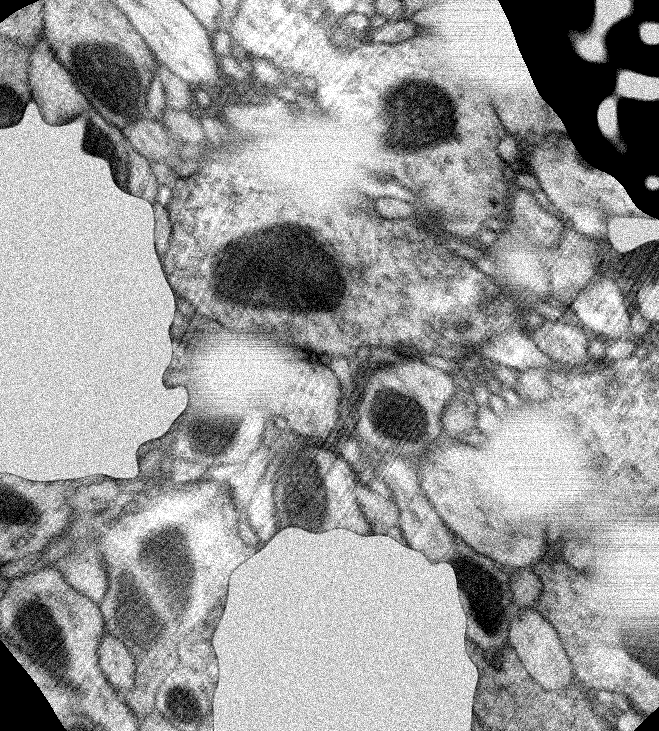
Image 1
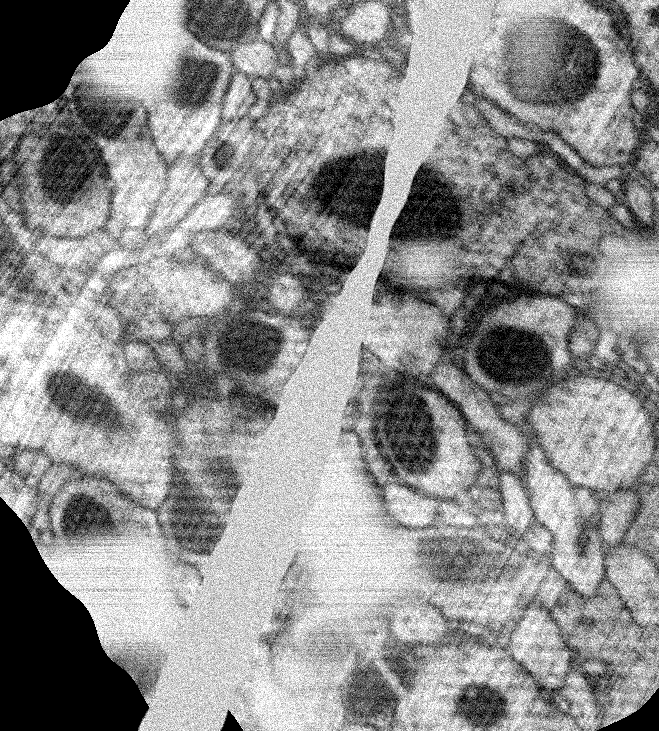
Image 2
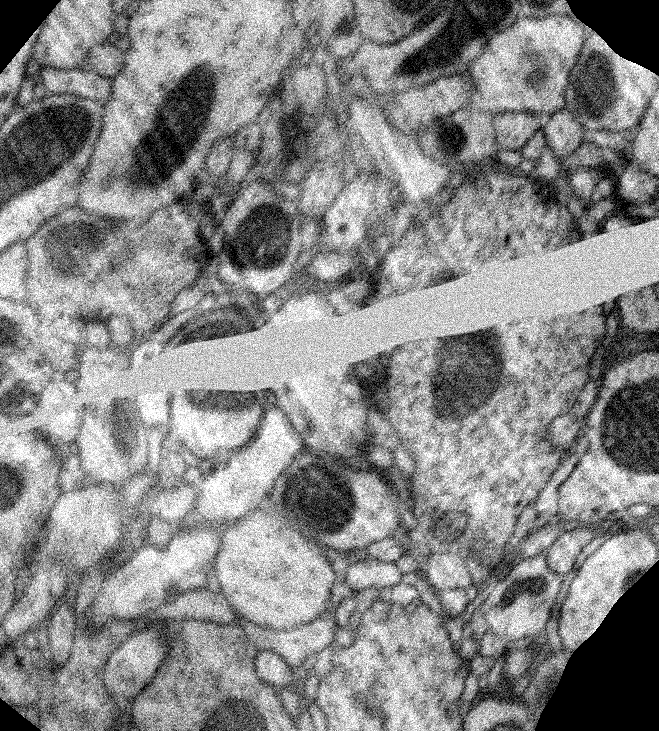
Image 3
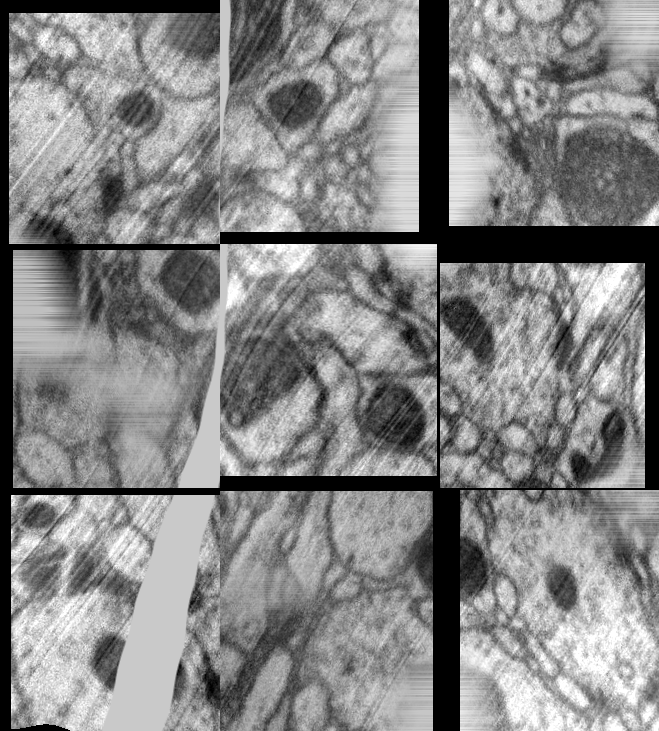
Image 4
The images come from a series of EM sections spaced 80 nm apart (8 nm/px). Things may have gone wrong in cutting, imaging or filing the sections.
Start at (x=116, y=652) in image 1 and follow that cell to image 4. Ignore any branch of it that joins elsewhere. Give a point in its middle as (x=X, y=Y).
(x=47, y=464)

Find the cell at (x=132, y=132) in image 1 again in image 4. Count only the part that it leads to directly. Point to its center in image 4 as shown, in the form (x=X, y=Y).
(x=406, y=26)

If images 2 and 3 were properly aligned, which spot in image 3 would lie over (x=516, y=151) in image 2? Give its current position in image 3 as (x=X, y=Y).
(x=551, y=431)

